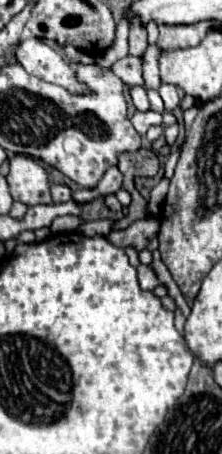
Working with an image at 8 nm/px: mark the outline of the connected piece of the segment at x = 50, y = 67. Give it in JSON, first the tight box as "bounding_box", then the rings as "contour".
{"bounding_box":[16,36,86,92],"contour":[[[34,36],[16,46],[16,60],[28,74],[38,76],[40,80],[64,86],[70,92],[86,92],[86,88],[74,80],[74,70],[62,54]]]}

